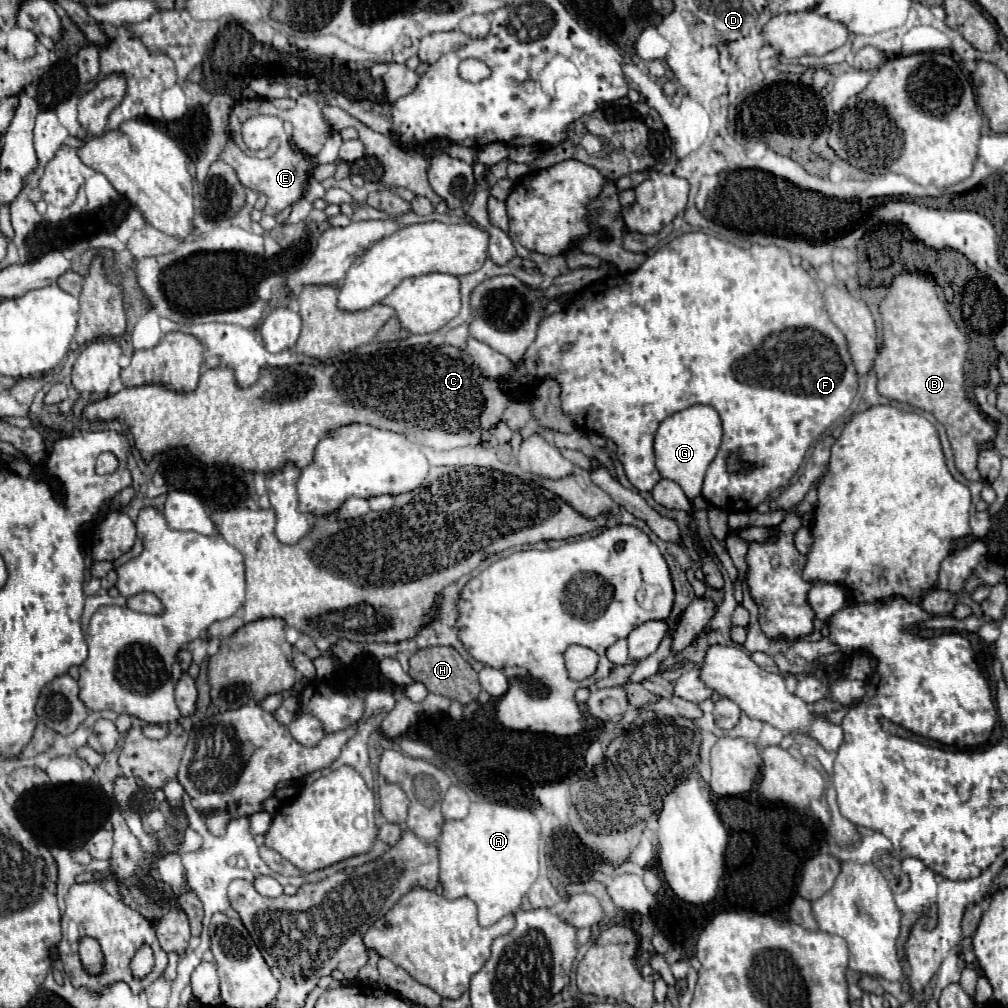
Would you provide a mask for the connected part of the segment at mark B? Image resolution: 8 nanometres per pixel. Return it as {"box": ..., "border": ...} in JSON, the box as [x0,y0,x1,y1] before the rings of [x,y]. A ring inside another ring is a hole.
{"box":[874,274,996,480],"border":[[[920,274],[896,276],[880,304],[880,314],[884,342],[874,362],[878,392],[888,400],[906,402],[934,414],[934,418],[946,428],[958,472],[966,480],[980,480],[976,458],[980,444],[995,437],[996,423],[988,420],[964,394],[964,360],[968,342],[952,322],[946,302],[938,298],[936,284]]]}

